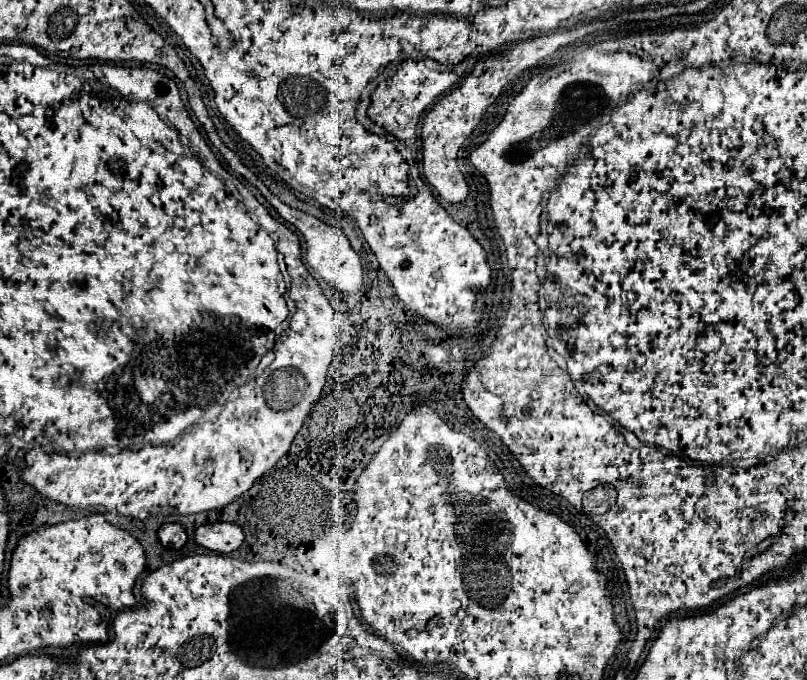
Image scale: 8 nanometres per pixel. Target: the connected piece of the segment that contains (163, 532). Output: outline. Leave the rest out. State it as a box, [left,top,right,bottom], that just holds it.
[158,524,186,550]

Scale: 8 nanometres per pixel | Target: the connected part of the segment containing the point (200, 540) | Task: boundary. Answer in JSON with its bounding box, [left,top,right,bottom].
[196,522,244,554]

